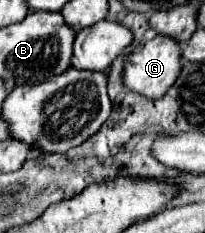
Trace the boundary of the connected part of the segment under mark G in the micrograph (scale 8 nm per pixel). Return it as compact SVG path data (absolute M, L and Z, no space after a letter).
M158 35L152 41L142 45L142 51L134 51L126 57L124 63L124 83L128 89L148 95L150 99L160 99L166 95L168 87L172 87L176 83L176 79L182 73L182 49L180 43L168 35Z

